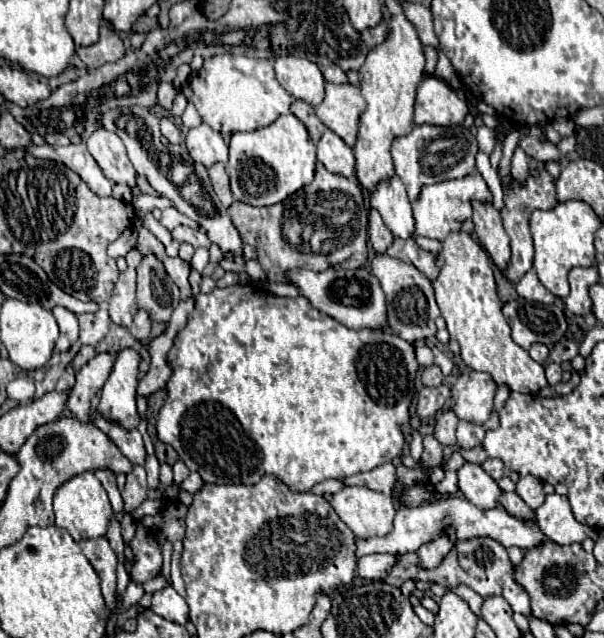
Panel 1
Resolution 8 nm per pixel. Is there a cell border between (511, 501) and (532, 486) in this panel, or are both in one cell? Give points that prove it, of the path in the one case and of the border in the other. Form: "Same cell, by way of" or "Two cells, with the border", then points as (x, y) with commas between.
Two cells, with the border (515, 492), (517, 492), (517, 495), (519, 495), (519, 497), (523, 499), (523, 501), (527, 504), (527, 507), (530, 507), (533, 511), (535, 511)

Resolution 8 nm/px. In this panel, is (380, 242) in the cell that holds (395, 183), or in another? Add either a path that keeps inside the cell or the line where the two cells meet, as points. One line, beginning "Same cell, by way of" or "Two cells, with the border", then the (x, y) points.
Two cells, with the border (372, 208), (377, 209), (381, 214), (387, 229), (391, 231), (394, 238)

